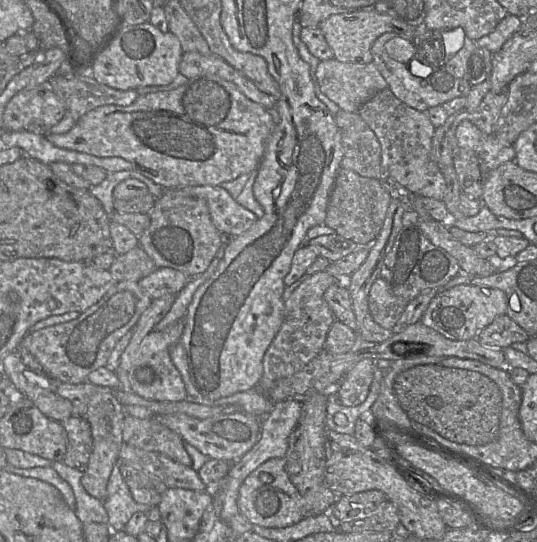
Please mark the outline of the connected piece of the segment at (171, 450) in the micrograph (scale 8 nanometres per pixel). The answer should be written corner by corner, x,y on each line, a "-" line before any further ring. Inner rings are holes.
126,414
123,421
125,444
164,454
186,466
192,466
192,458
185,449
185,442
174,431
163,425
157,418
139,419

